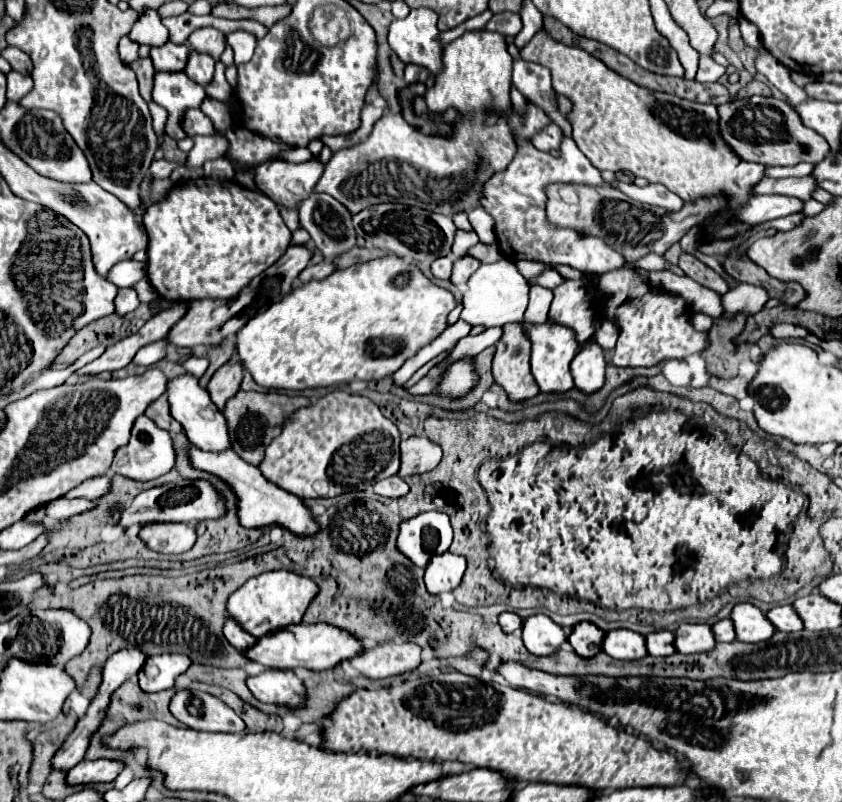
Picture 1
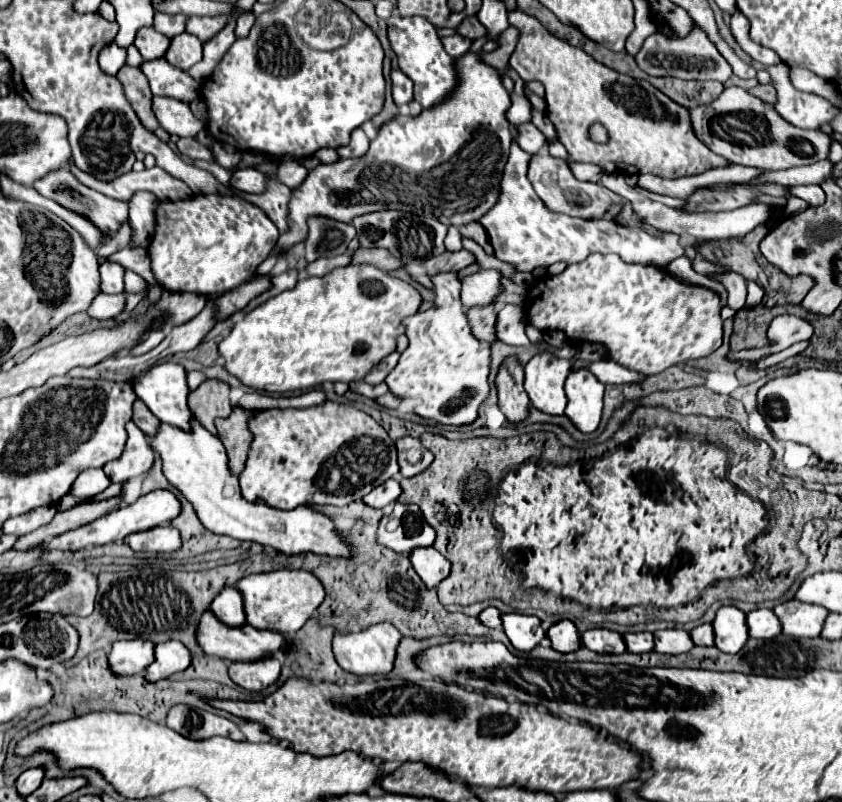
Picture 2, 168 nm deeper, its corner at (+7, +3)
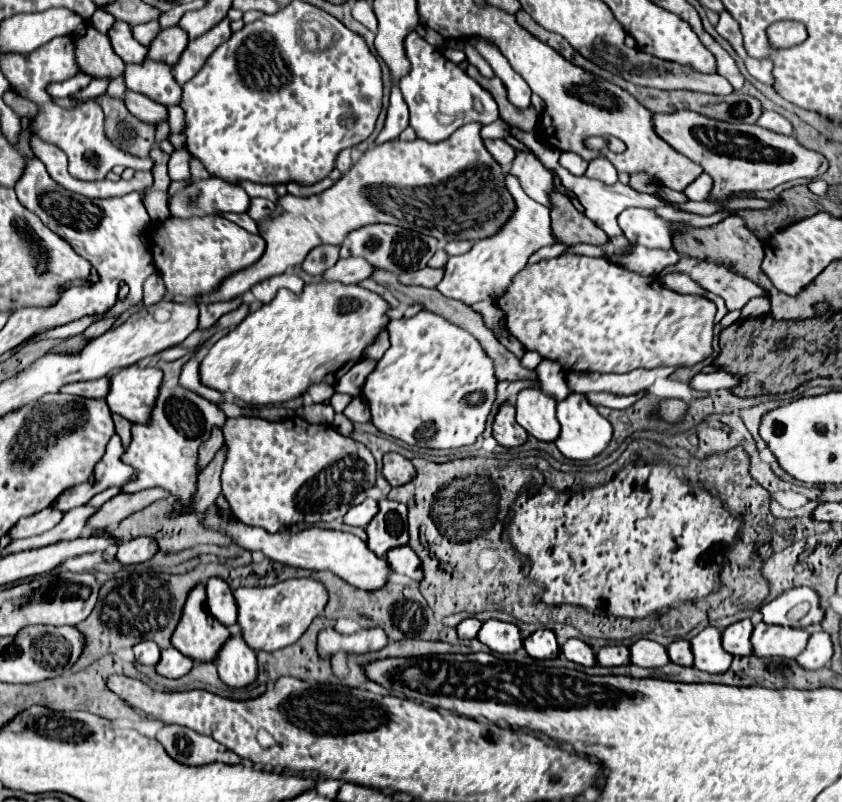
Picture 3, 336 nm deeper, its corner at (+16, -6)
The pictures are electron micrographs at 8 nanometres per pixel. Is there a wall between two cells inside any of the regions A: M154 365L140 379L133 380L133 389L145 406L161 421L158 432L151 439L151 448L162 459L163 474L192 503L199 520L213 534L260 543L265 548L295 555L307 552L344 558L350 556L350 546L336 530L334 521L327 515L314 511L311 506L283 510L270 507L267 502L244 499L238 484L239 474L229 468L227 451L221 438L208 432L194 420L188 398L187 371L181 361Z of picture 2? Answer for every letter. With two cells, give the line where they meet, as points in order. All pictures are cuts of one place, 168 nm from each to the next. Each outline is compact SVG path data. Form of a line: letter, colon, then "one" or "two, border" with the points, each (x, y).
A: two, border (194, 420), (188, 431), (168, 423), (161, 423)

